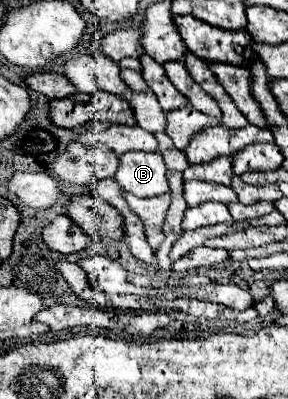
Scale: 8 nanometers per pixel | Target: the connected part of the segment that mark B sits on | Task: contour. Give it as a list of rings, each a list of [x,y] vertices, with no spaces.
[[[124,153],[114,179],[124,191],[136,197],[156,197],[170,191],[160,153]]]

